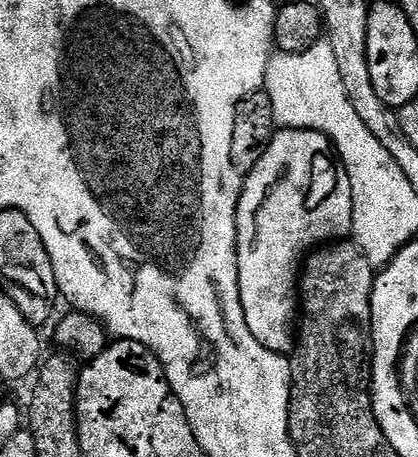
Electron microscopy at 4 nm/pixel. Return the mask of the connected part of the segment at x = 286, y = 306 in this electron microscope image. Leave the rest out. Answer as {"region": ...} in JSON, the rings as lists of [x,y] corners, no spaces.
{"region":[[[280,129],[273,134],[268,142],[268,148],[262,153],[258,165],[243,180],[240,188],[240,204],[236,210],[236,264],[238,265],[238,285],[240,286],[240,300],[242,301],[242,313],[246,317],[246,325],[258,341],[267,351],[279,351],[288,353],[293,350],[294,336],[298,330],[298,276],[302,270],[302,260],[313,249],[321,245],[331,244],[333,241],[344,241],[349,238],[352,229],[352,190],[350,189],[350,177],[344,172],[344,164],[340,162],[332,142],[320,131],[303,131],[302,129]]]}

